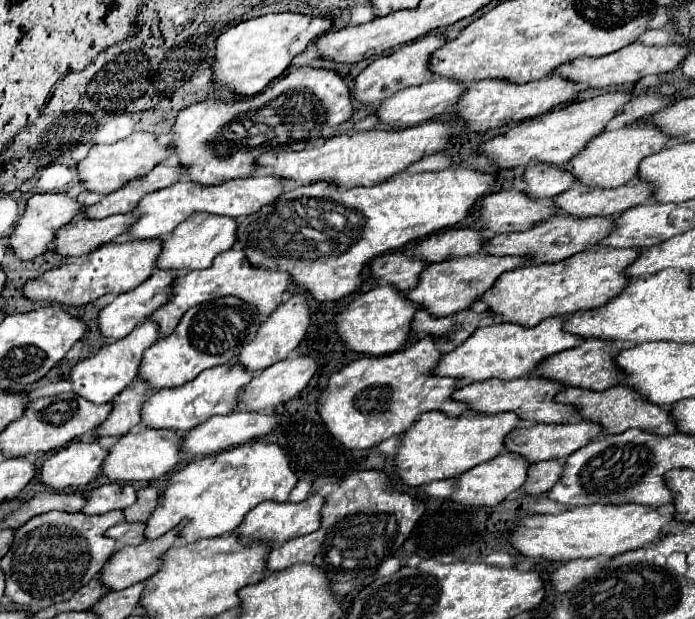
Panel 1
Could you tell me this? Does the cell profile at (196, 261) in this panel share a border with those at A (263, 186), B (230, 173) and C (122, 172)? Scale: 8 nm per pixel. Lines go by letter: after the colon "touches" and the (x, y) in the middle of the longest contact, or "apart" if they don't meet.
A: touches (199, 212)
B: apart
C: apart

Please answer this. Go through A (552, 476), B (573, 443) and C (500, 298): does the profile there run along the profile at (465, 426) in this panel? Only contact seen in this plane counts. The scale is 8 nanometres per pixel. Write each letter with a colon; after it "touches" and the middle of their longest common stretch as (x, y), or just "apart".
A: apart
B: touches (505, 438)
C: apart

